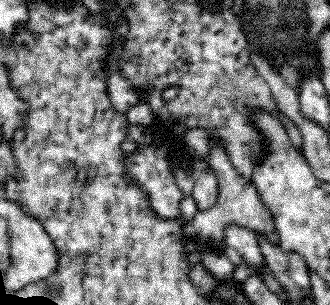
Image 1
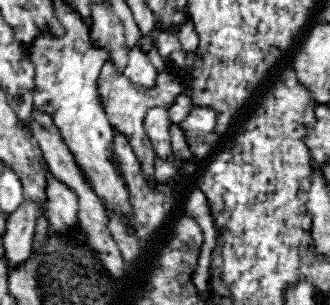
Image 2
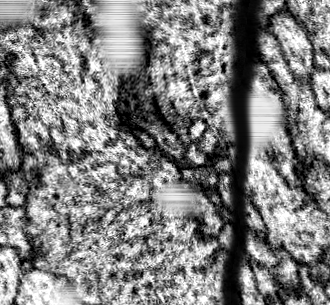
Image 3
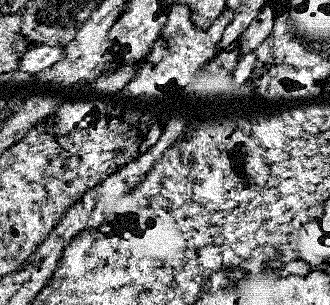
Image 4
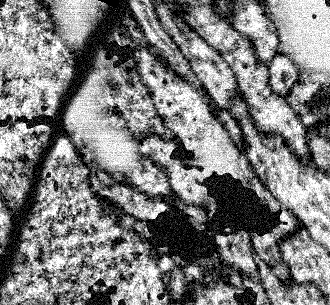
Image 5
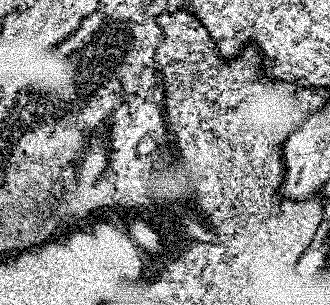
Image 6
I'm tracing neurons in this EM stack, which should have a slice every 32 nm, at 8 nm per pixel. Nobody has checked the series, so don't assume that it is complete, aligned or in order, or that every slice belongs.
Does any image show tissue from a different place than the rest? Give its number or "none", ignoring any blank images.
6

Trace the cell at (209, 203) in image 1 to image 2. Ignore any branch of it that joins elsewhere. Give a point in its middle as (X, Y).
(157, 125)

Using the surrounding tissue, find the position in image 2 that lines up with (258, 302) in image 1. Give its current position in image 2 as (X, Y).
(143, 2)

